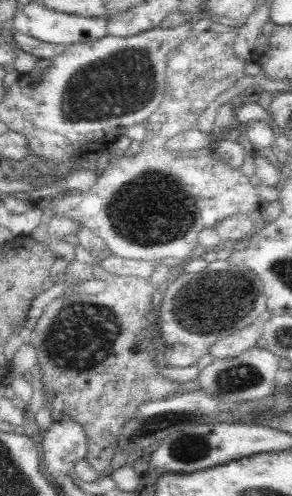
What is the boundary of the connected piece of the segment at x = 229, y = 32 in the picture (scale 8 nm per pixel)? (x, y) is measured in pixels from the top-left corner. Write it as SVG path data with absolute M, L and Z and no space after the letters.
M209 17L195 21L187 40L167 55L164 95L158 109L144 123L145 135L142 141L129 154L112 159L86 192L63 195L60 200L53 199L42 211L48 208L54 213L52 218L62 217L80 223L82 230L92 231L95 237L101 239L103 247L108 247L111 255L116 257L146 261L167 261L179 257L185 263L199 255L197 239L203 230L214 229L229 217L250 215L260 201L260 191L257 183L252 177L243 174L241 168L230 167L218 157L184 157L184 151L167 148L168 141L177 134L196 129L198 118L210 103L245 76L245 63L236 58L232 48L238 31L239 26L212 22Z

